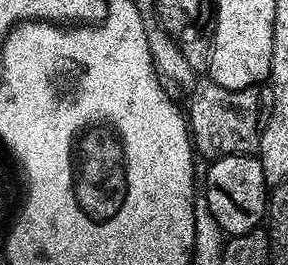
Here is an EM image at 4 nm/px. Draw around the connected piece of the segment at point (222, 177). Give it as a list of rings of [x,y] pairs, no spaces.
[[[241,153],[215,157],[207,165],[210,166],[206,169],[204,196],[214,221],[220,223],[223,234],[239,237],[259,228],[268,213],[268,186],[264,179],[262,162],[257,156]]]

